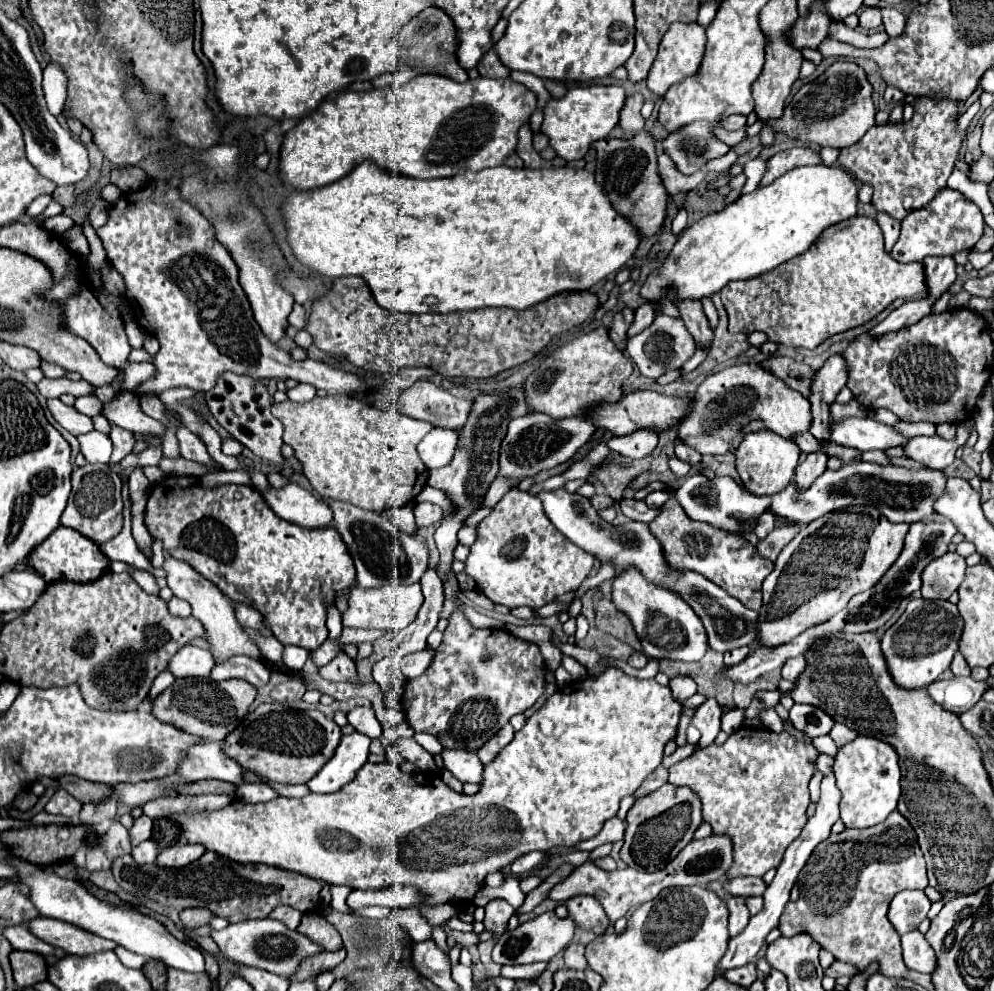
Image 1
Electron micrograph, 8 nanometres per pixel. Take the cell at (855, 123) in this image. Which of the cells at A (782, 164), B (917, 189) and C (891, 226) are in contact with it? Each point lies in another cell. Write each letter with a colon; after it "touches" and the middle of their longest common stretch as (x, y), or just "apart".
A: touches (809, 146)
B: touches (858, 140)
C: apart

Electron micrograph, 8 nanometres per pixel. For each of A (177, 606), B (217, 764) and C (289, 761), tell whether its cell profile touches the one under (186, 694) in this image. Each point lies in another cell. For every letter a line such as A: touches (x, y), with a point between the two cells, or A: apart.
A: apart
B: touches (213, 741)
C: touches (234, 728)

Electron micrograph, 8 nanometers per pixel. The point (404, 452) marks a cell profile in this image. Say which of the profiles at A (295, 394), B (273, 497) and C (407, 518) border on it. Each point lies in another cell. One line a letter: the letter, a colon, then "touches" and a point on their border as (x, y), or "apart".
A: touches (301, 402)
B: touches (314, 492)
C: touches (397, 507)

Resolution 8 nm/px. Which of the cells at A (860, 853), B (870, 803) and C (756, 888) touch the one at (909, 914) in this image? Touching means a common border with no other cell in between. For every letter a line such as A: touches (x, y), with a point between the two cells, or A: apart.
A: touches (889, 907)
B: apart
C: apart

